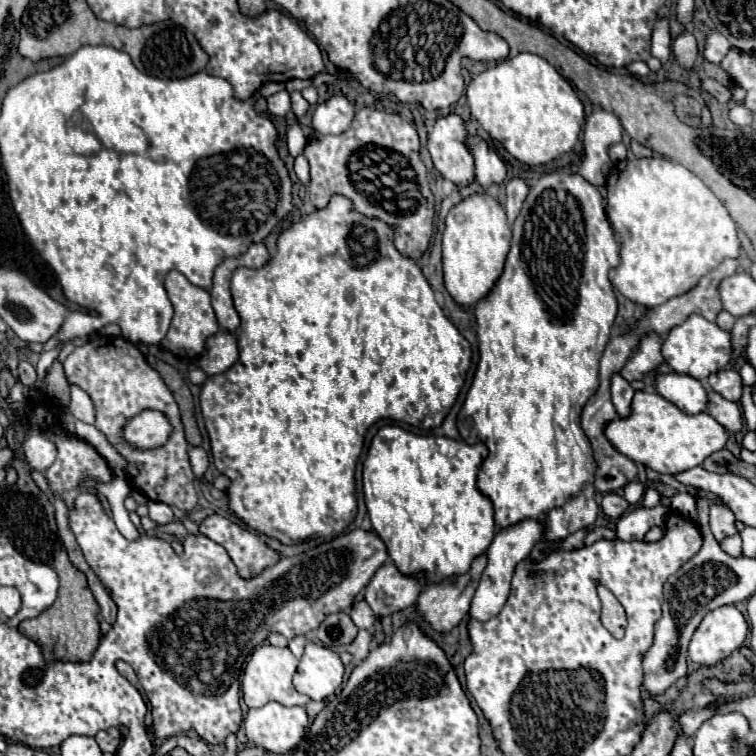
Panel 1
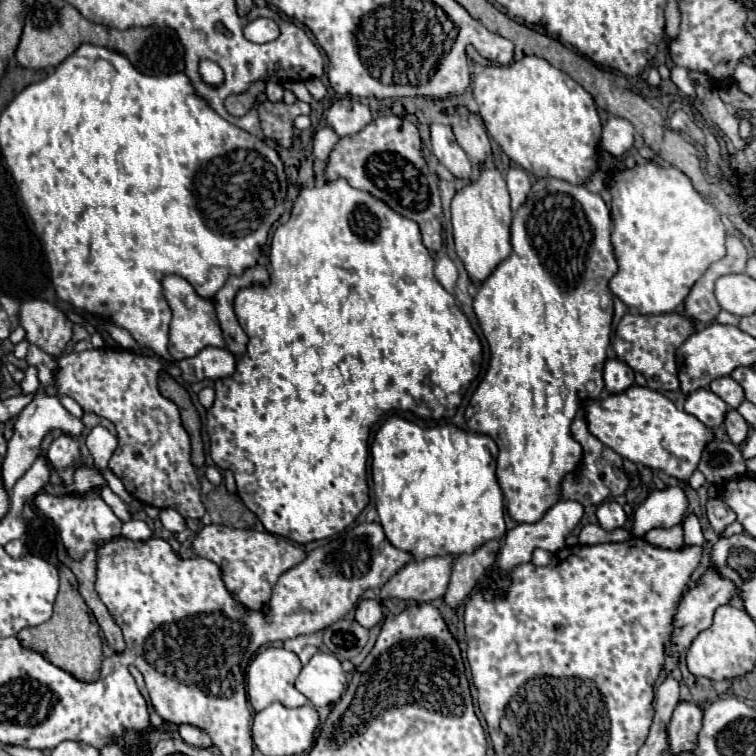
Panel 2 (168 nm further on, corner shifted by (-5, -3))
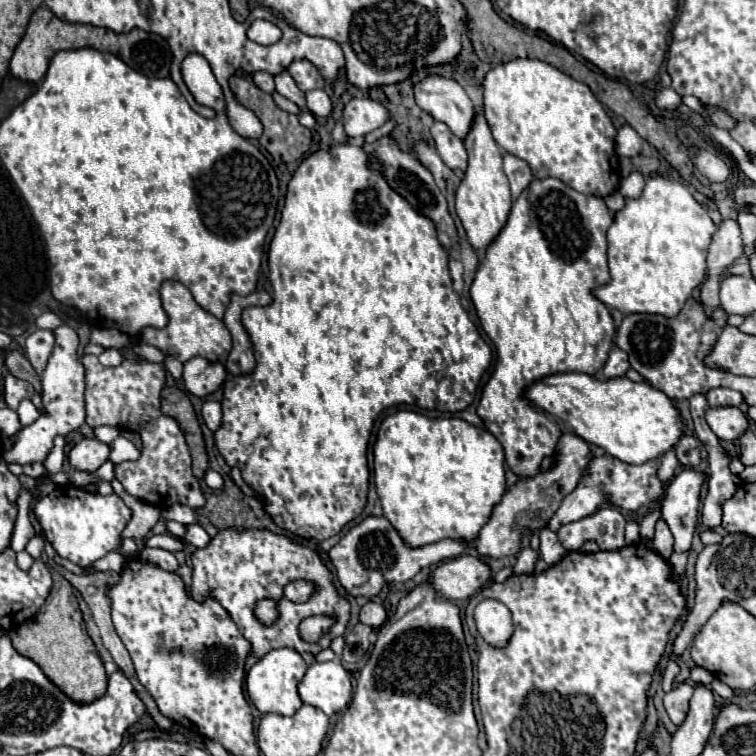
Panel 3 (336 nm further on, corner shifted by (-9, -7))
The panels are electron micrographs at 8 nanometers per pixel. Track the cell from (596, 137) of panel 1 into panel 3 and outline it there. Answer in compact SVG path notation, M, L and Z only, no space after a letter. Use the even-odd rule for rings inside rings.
M624 124L620 130L618 130L618 136L616 136L616 152L622 154L622 156L638 156L642 152L642 138L628 126Z

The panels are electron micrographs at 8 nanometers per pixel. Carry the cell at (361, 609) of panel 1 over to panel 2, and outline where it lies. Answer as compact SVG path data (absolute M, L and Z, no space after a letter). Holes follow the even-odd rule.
M360 600L356 606L356 620L364 628L372 628L382 620L382 604L378 600Z

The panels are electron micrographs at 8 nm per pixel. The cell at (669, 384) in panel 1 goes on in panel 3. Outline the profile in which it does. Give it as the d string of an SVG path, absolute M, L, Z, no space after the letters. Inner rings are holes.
M708 408L706 422L712 432L726 442L738 440L748 430L748 416L740 408Z

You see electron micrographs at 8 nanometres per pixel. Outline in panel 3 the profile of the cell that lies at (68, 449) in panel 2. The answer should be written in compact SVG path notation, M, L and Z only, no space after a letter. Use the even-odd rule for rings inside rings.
M84 438L70 452L70 464L78 470L98 470L110 458L110 444L98 438Z

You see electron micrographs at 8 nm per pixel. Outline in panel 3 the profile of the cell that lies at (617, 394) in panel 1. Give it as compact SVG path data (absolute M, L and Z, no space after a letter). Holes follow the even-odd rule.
M614 346L608 354L608 360L606 360L604 368L602 368L602 374L606 378L616 378L616 376L624 376L628 368L630 368L630 364L628 364L626 352L622 352L618 346Z

